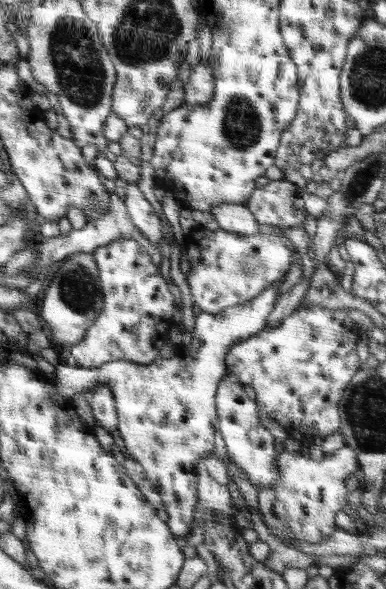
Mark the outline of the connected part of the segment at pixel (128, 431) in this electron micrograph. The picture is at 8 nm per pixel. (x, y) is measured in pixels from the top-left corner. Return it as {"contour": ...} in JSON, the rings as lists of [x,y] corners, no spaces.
{"contour":[[[285,276],[273,282],[256,298],[242,305],[225,308],[219,314],[200,312],[196,317],[196,326],[192,330],[192,344],[184,347],[182,356],[174,356],[168,360],[160,356],[159,360],[148,365],[140,365],[126,360],[108,362],[98,368],[70,367],[63,361],[55,367],[55,378],[52,384],[60,390],[60,396],[71,399],[76,394],[84,394],[88,390],[96,389],[100,383],[108,385],[112,395],[115,395],[117,408],[117,431],[124,441],[127,453],[144,469],[147,480],[150,480],[156,492],[161,494],[164,508],[168,512],[168,528],[175,536],[184,536],[188,526],[195,518],[199,500],[197,497],[197,464],[202,458],[208,457],[214,451],[214,434],[219,429],[219,418],[215,408],[215,395],[221,379],[225,376],[224,357],[228,349],[238,341],[248,339],[264,330],[266,320],[278,298],[278,287],[284,282]]]}

